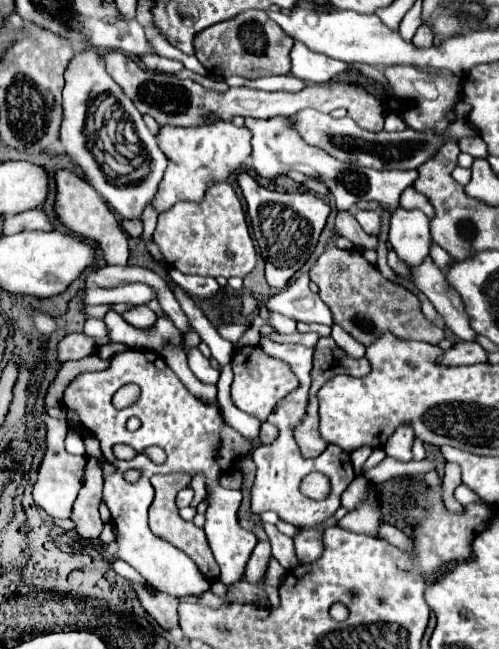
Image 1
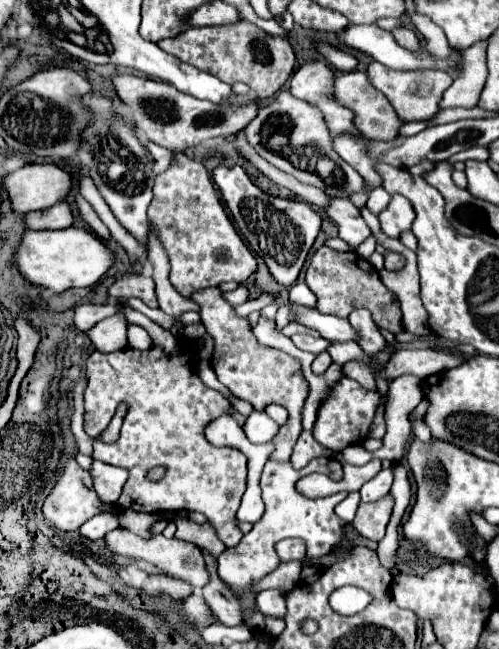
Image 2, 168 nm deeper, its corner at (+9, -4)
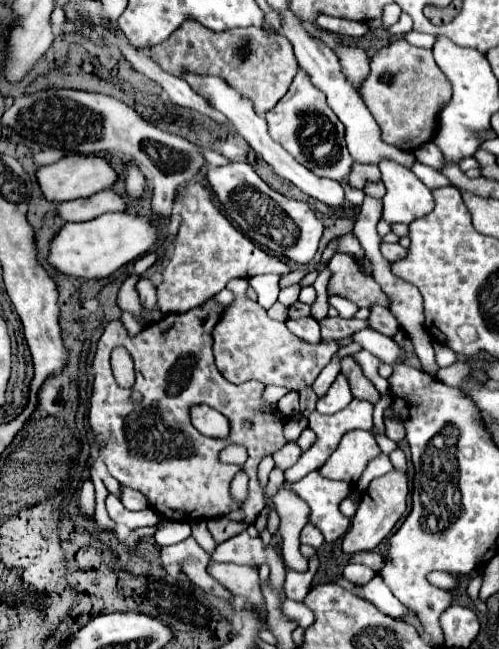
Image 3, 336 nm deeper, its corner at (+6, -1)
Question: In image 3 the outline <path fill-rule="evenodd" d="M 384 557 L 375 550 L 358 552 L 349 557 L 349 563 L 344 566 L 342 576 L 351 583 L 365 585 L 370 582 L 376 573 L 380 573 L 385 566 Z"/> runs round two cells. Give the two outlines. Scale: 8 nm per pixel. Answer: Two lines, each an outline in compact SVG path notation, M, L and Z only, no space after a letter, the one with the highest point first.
M364 550L363 552L350 555L348 561L349 563L364 564L371 567L375 573L380 573L383 569L382 567L385 566L384 559L385 558L381 556L381 554L378 554L375 550Z
M348 563L344 567L342 576L347 579L347 581L358 583L358 585L365 585L370 582L376 574L371 567L364 564Z

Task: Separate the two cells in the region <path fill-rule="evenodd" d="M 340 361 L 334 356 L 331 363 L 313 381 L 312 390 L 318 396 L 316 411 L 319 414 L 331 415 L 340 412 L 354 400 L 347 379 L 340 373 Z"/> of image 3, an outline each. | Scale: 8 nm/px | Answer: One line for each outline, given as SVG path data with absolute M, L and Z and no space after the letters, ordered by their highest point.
M334 356L331 363L326 366L326 368L320 372L319 376L317 376L317 379L313 381L312 390L314 390L318 398L322 398L323 395L327 393L330 384L332 384L335 377L339 375L341 371L340 361L338 357Z
M341 373L335 377L334 382L322 398L317 399L316 411L319 414L331 415L346 408L353 399L348 387L347 379Z

